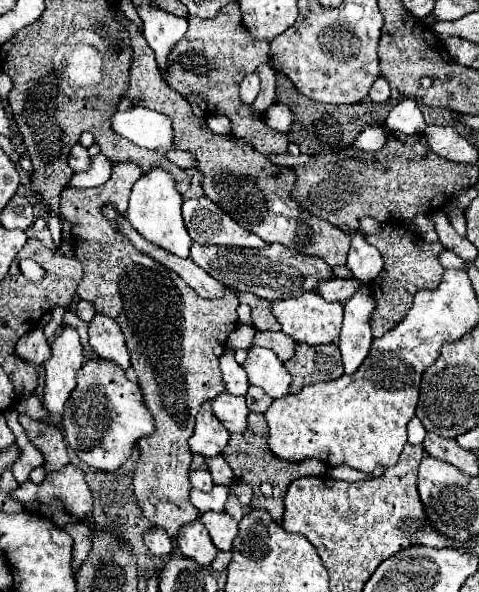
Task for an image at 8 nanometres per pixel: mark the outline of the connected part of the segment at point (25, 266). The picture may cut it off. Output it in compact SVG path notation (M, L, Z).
M22 260L22 262L20 262L20 270L22 270L22 274L24 274L28 280L32 280L32 282L40 280L40 278L46 274L34 260Z

